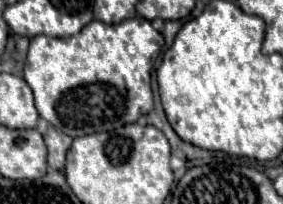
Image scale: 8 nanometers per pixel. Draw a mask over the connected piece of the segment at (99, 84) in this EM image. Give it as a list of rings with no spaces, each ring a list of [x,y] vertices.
[[[143,17],[125,19],[119,25],[91,21],[87,27],[81,29],[79,35],[73,35],[69,39],[35,35],[29,45],[23,77],[35,95],[35,107],[39,115],[65,135],[81,137],[89,133],[113,131],[115,125],[123,127],[127,123],[135,123],[141,115],[153,109],[151,69],[161,53],[161,47],[163,35],[155,31],[151,27],[151,21]]]

